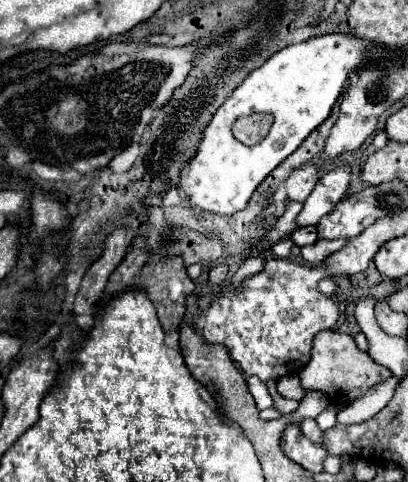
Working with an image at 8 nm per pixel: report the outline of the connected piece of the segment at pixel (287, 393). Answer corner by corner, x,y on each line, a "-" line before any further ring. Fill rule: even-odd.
286,375
286,377
278,379
278,393
280,393
284,399
300,401
300,399
304,397
306,389
302,387
298,375

